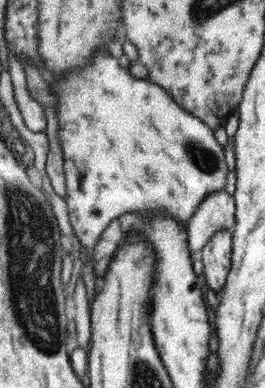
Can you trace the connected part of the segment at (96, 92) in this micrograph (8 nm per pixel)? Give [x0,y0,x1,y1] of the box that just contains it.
[48,49,228,311]

